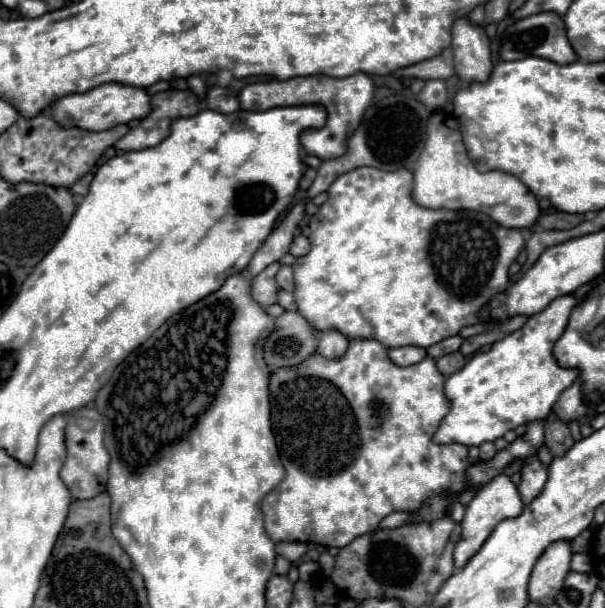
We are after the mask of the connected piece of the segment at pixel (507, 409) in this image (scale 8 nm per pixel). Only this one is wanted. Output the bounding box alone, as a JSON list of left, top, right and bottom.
[434,296,578,446]

